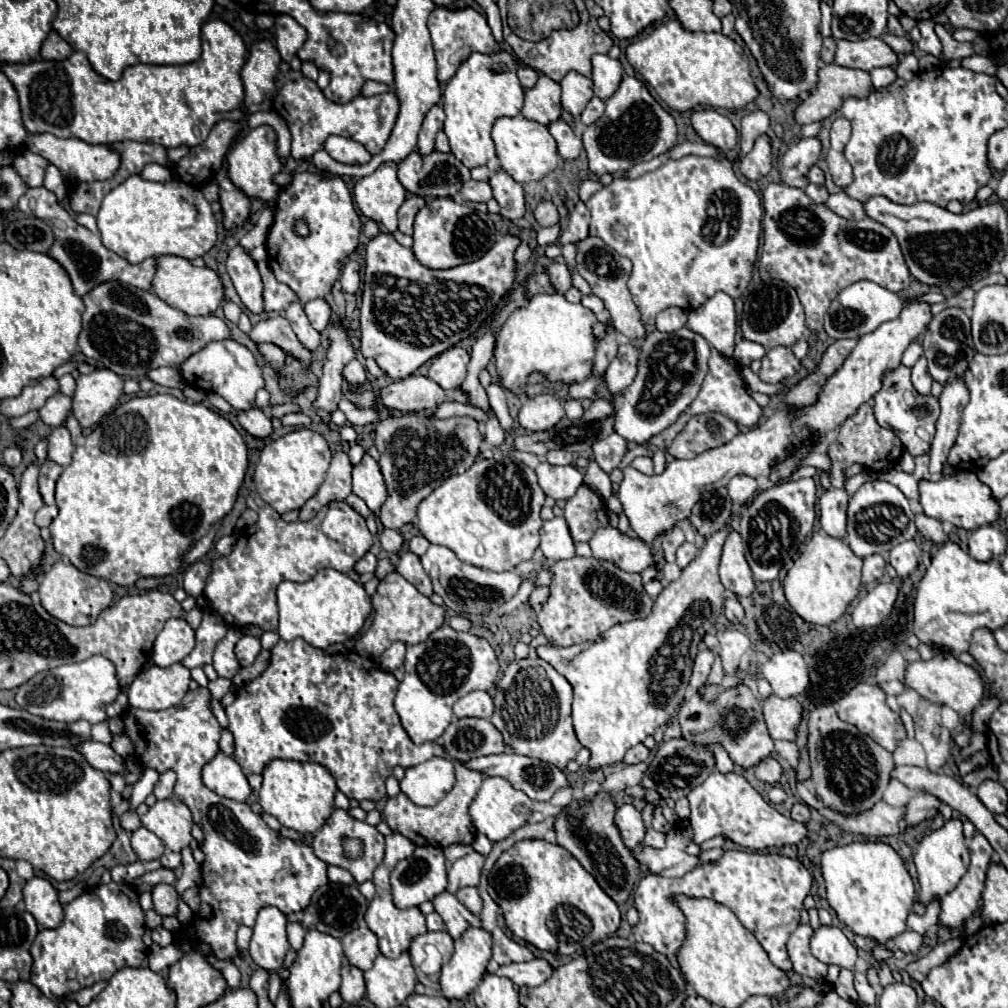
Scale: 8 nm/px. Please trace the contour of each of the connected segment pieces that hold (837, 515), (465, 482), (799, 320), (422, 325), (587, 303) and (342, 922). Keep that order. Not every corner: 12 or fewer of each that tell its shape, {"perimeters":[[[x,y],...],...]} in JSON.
{"perimeters":[[[847,491],[819,497],[819,521],[827,535],[845,537]],[[477,459],[417,513],[459,561],[511,571],[545,493],[519,459]],[[783,281],[755,287],[743,337],[765,349],[795,345],[805,315]],[[517,235],[433,271],[367,243],[361,347],[395,381],[467,339],[517,279]],[[594,294],[584,296],[582,304],[605,322],[609,313]],[[353,885],[315,891],[301,925],[343,939],[365,925],[367,899]]]}

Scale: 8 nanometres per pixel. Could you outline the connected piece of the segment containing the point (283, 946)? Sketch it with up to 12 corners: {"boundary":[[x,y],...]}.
{"boundary":[[277,907],[257,915],[249,945],[263,969],[281,965],[289,951],[285,915]]}

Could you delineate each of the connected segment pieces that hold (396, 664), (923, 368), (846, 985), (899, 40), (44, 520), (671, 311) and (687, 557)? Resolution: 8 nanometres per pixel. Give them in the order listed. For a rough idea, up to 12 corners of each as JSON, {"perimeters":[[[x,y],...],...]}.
{"perimeters":[[[393,643],[379,667],[387,673],[403,667],[405,645]],[[927,359],[911,367],[911,381],[919,393],[931,391],[933,379],[927,371]],[[841,969],[833,983],[843,999],[857,1001],[853,971]],[[883,35],[883,41],[897,53],[913,53],[913,43],[907,37]],[[43,505],[35,515],[39,527],[49,527],[57,507]],[[667,307],[657,315],[657,329],[673,333],[687,323],[687,311]],[[683,543],[677,549],[679,569],[687,567],[697,555],[693,543]]]}

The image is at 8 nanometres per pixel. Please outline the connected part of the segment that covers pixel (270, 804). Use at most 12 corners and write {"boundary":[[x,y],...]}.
{"boundary":[[275,759],[259,803],[283,827],[313,833],[337,785],[319,763]]}

